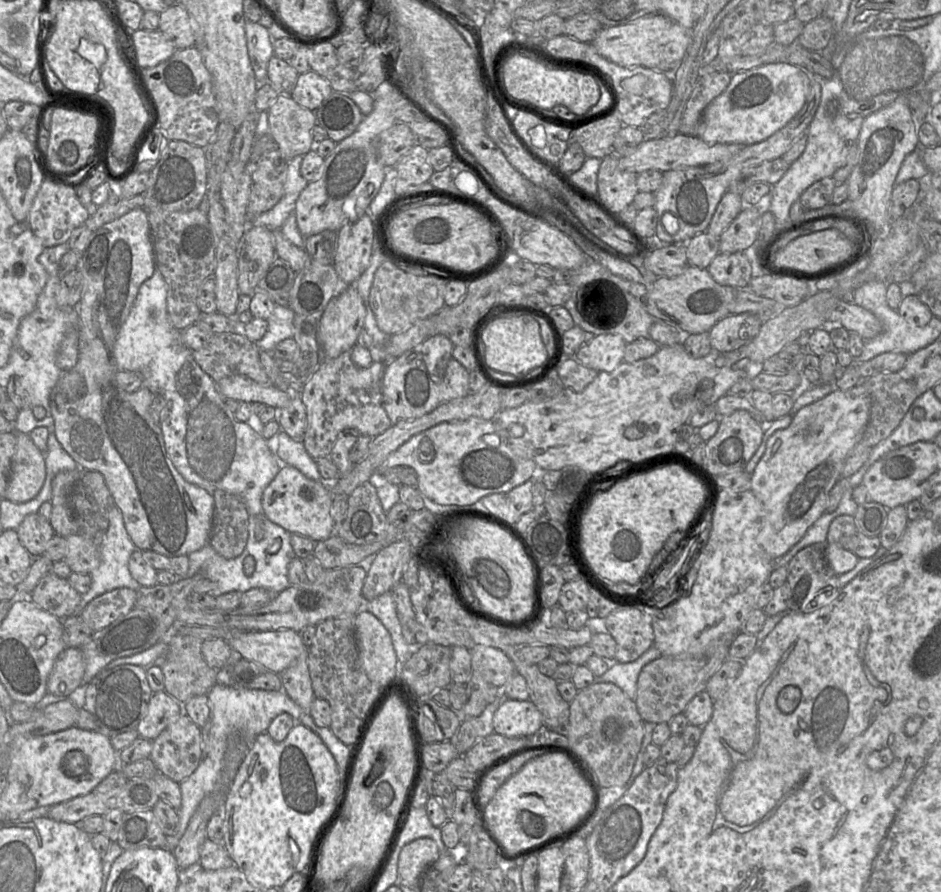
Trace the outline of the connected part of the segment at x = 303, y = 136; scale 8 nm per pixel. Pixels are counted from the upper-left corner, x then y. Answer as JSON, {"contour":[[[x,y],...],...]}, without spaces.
{"contour":[[[280,94],[268,110],[269,136],[277,143],[282,157],[290,161],[314,148],[314,111],[296,103],[290,94]]]}

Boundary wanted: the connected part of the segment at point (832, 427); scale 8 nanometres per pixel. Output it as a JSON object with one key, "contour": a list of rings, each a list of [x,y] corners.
{"contour":[[[863,381],[849,390],[835,388],[822,399],[799,410],[787,428],[777,430],[768,439],[765,452],[751,475],[750,490],[763,508],[756,542],[772,560],[785,555],[825,513],[829,493],[841,479],[845,457],[862,441],[870,406],[871,399]]]}

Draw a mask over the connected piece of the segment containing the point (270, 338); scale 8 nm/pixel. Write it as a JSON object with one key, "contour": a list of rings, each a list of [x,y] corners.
{"contour":[[[275,304],[267,319],[268,329],[263,338],[256,343],[260,350],[273,355],[276,345],[284,339],[293,338],[293,319],[295,313],[290,307]]]}

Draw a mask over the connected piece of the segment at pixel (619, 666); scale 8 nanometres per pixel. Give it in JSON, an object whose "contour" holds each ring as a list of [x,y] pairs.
{"contour":[[[653,645],[639,658],[632,662],[612,661],[609,669],[599,677],[595,677],[595,682],[610,682],[620,687],[626,695],[636,700],[638,677],[645,665],[662,656],[660,651]]]}

